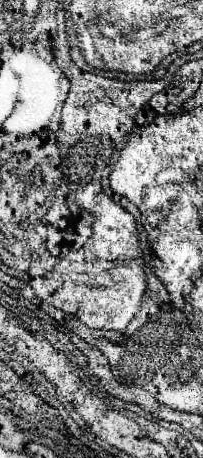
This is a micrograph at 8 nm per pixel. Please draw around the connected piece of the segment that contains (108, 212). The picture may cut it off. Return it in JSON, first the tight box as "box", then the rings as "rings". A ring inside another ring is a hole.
{"box":[17,59,179,331],"rings":[[[179,59],[173,61],[171,67],[167,69],[167,73],[155,81],[117,81],[117,79],[99,77],[99,75],[87,73],[87,71],[83,71],[83,75],[73,75],[71,77],[73,87],[69,91],[69,99],[63,105],[59,149],[55,149],[57,155],[51,155],[47,159],[45,167],[41,167],[41,171],[53,171],[53,185],[63,185],[61,187],[61,219],[55,219],[55,217],[51,219],[51,197],[49,197],[49,207],[45,207],[45,215],[41,215],[41,219],[37,219],[37,223],[33,223],[33,239],[29,239],[29,259],[21,259],[21,263],[17,263],[17,269],[25,271],[27,275],[29,275],[29,271],[45,271],[45,277],[35,277],[29,281],[31,287],[35,289],[35,293],[39,297],[43,297],[45,301],[49,301],[51,305],[63,309],[65,313],[75,315],[79,321],[83,321],[87,327],[93,327],[93,329],[123,331],[129,325],[129,321],[135,317],[135,313],[141,305],[141,299],[147,291],[143,251],[139,249],[139,231],[137,231],[135,219],[131,213],[127,213],[123,207],[119,207],[111,197],[107,197],[103,193],[101,173],[109,165],[109,159],[113,155],[115,137],[123,137],[129,133],[129,129],[133,129],[137,111],[141,111],[141,107],[157,91],[165,89],[165,85],[171,81],[171,75],[177,65],[179,65]],[[43,281],[51,281],[51,283],[43,287],[41,285]]]}

